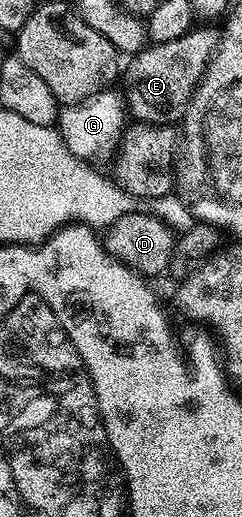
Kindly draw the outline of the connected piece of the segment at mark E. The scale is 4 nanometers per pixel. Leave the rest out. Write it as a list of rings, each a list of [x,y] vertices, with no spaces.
[[[193,27],[186,35],[170,39],[170,43],[152,43],[131,58],[122,73],[123,104],[131,120],[145,125],[180,123],[187,111],[188,102],[203,76],[206,62],[216,48],[217,30],[212,27]]]

